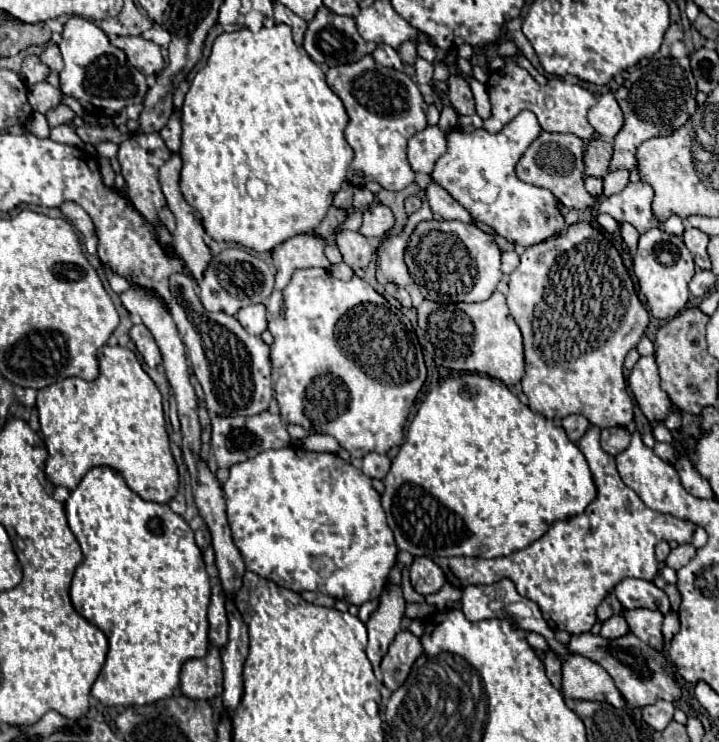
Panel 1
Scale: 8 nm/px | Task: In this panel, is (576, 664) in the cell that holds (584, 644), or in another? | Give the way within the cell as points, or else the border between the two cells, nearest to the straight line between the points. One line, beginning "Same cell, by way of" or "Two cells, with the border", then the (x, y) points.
Two cells, with the border (574, 654), (584, 655), (599, 663), (611, 675), (617, 689), (619, 689), (628, 704)

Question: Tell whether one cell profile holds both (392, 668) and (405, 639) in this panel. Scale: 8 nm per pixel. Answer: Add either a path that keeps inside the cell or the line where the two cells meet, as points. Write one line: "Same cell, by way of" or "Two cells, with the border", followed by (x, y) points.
Same cell, by way of (395, 653)

